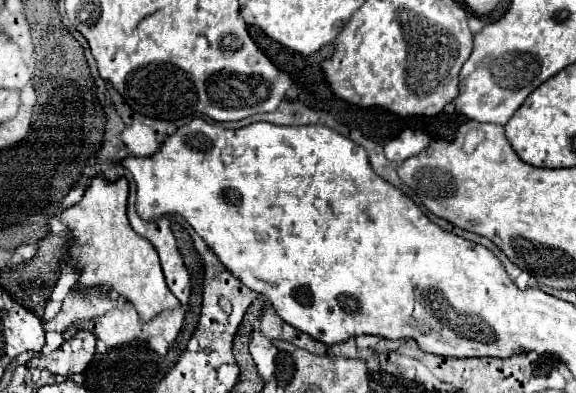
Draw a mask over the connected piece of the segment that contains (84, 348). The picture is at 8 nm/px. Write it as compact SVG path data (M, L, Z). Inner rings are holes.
M78 331L60 349L56 349L50 355L36 355L28 361L28 365L46 369L60 377L68 377L82 373L88 367L88 363L94 357L94 349L96 349L96 337L88 331Z

